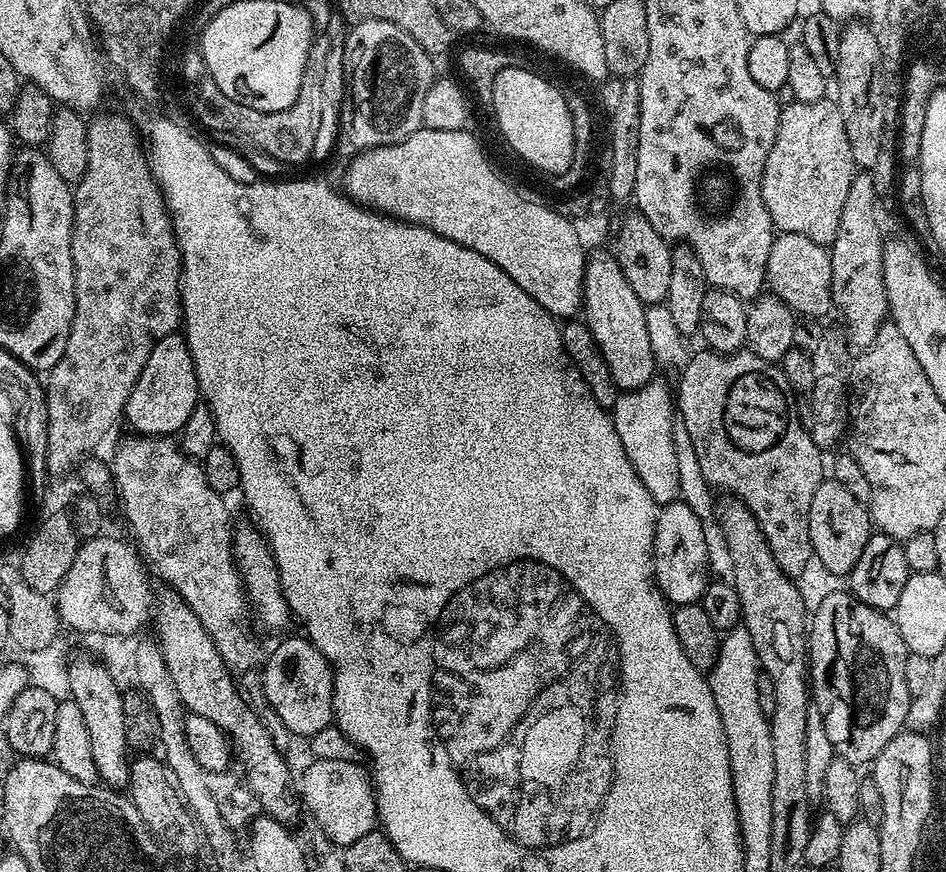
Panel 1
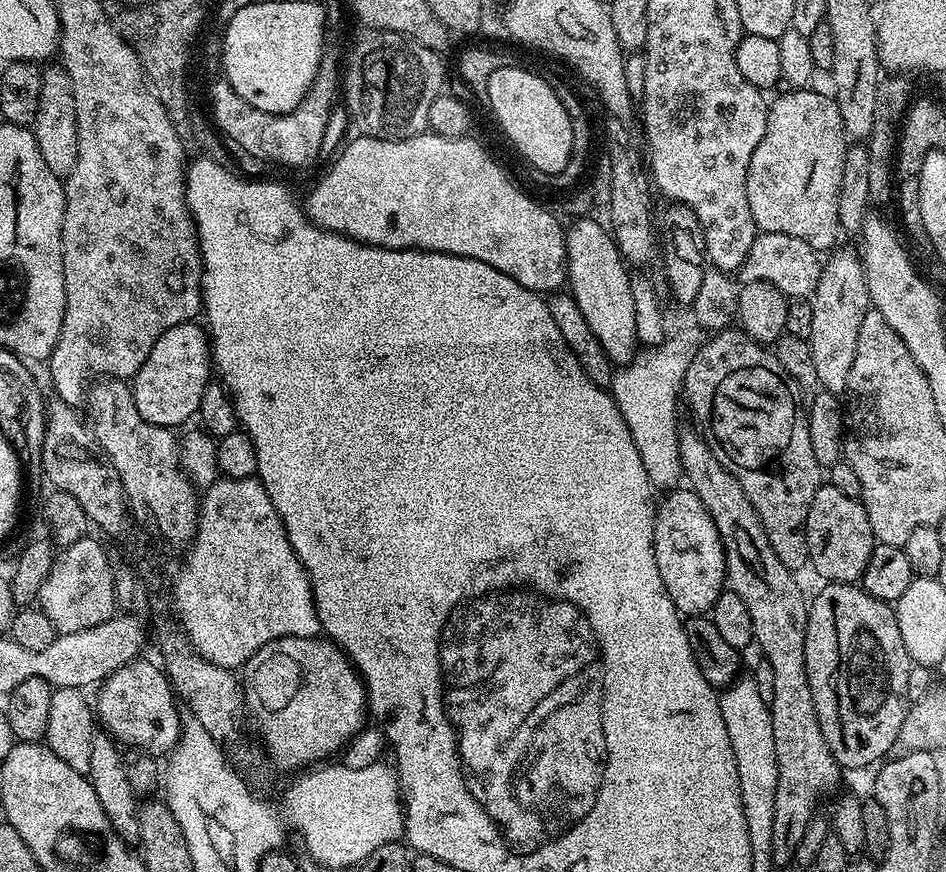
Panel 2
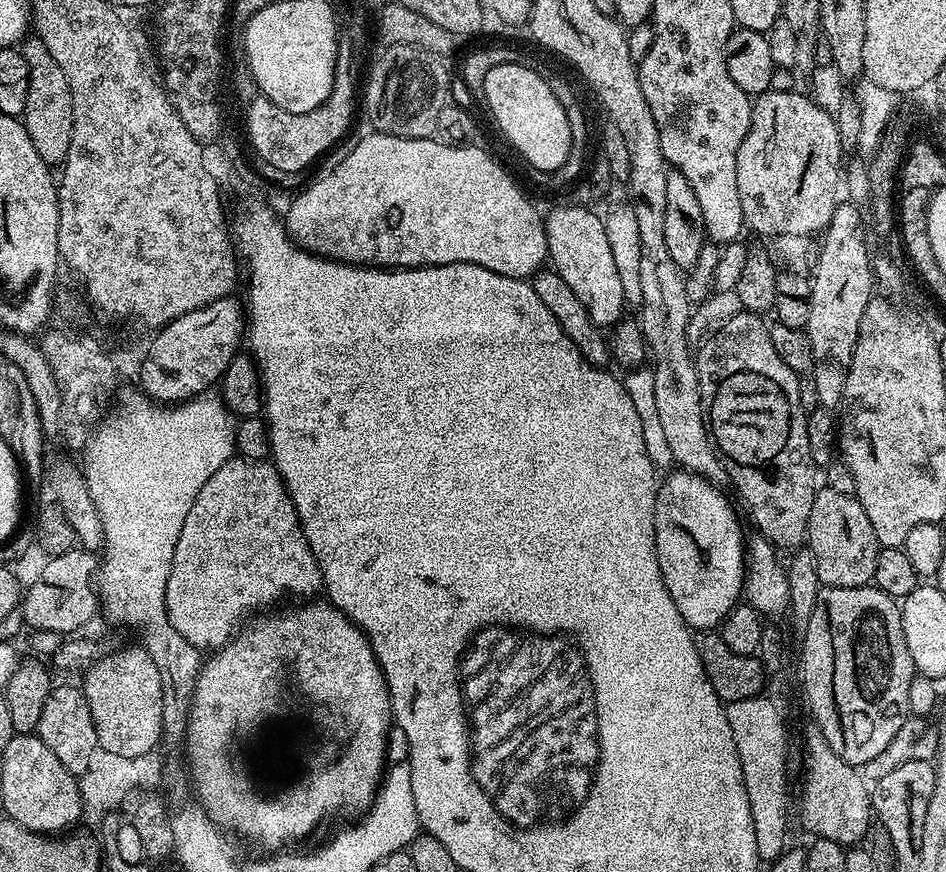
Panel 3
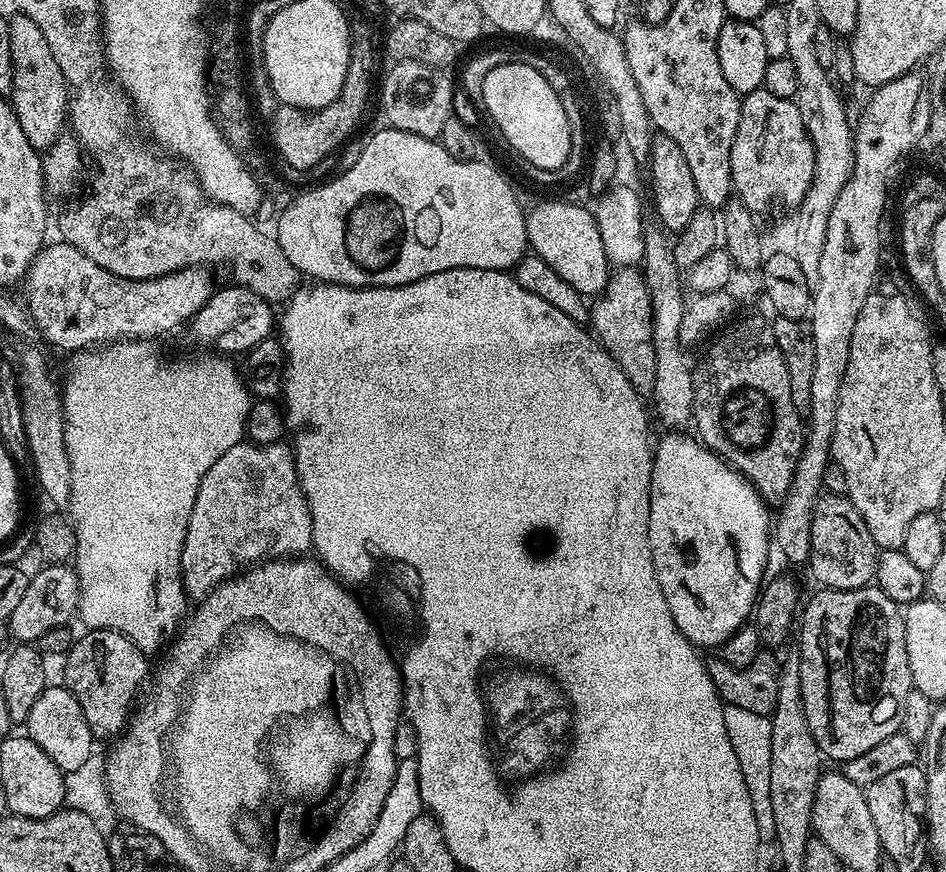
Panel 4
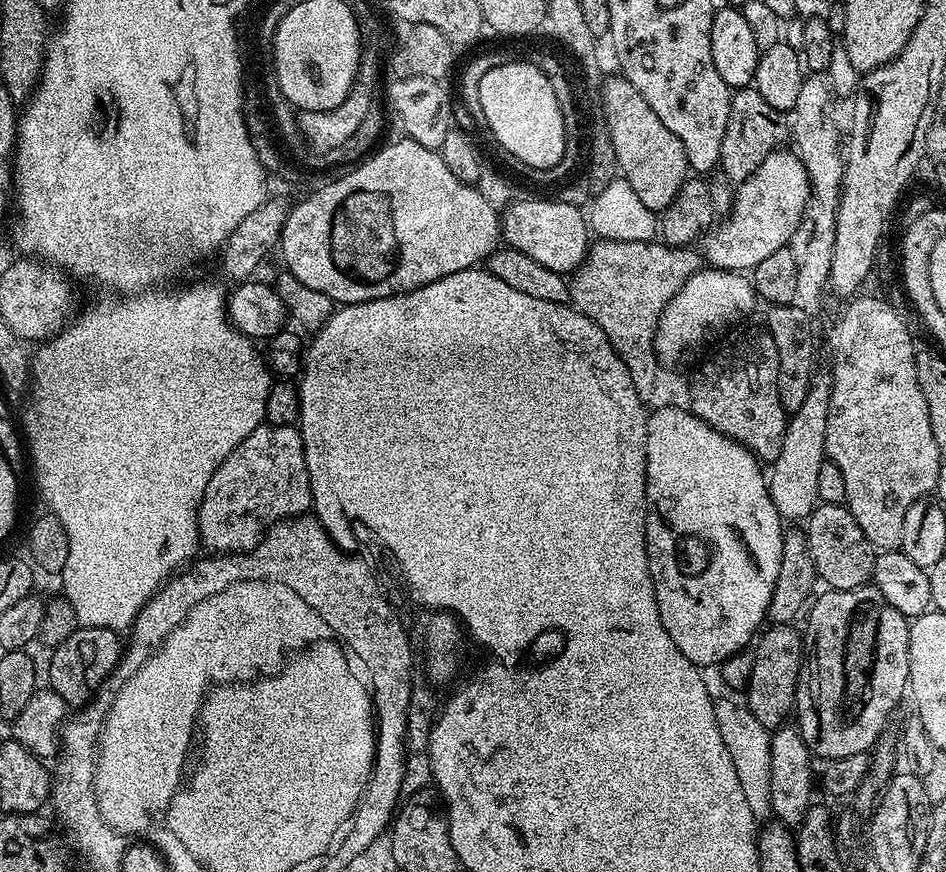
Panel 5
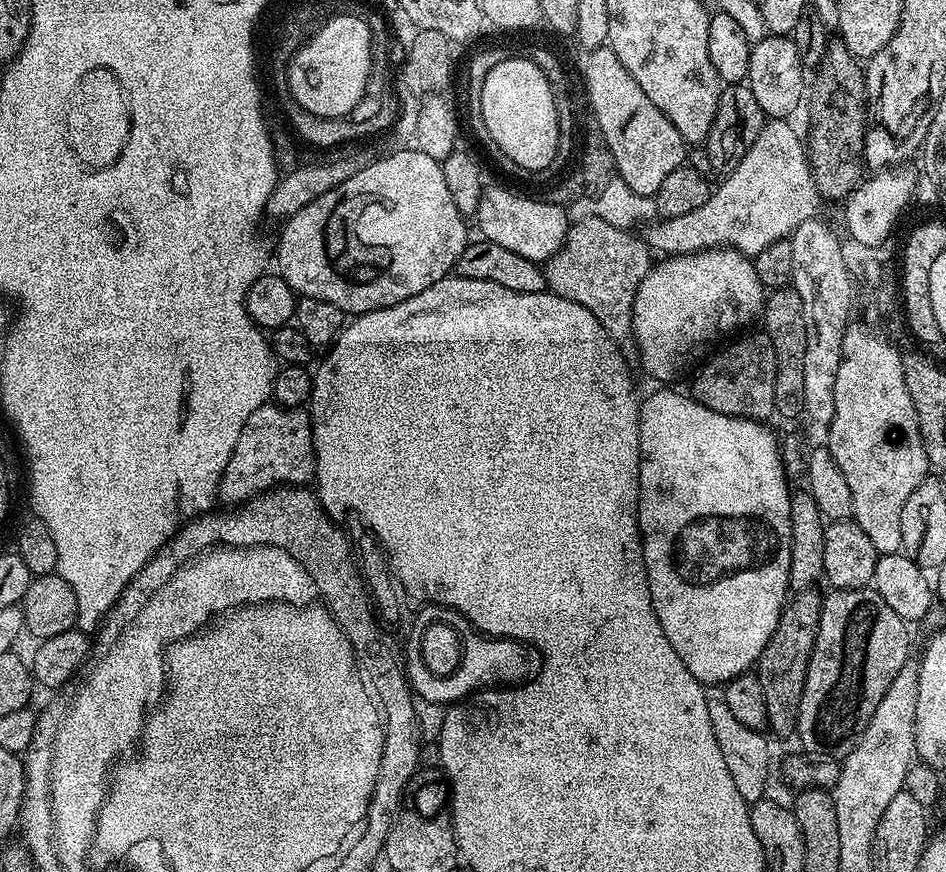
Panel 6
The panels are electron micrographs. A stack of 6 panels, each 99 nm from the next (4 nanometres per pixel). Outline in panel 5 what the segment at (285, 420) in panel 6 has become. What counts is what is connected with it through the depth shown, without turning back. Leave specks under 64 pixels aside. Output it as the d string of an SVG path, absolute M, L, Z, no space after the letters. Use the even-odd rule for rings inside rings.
M267 422L260 424L239 446L232 451L230 458L214 470L198 510L196 527L200 529L199 543L209 548L212 554L243 554L252 551L260 543L266 529L277 520L301 516L308 511L303 503L311 500L310 478L306 470L306 454L302 446L299 427L287 424L274 426Z

